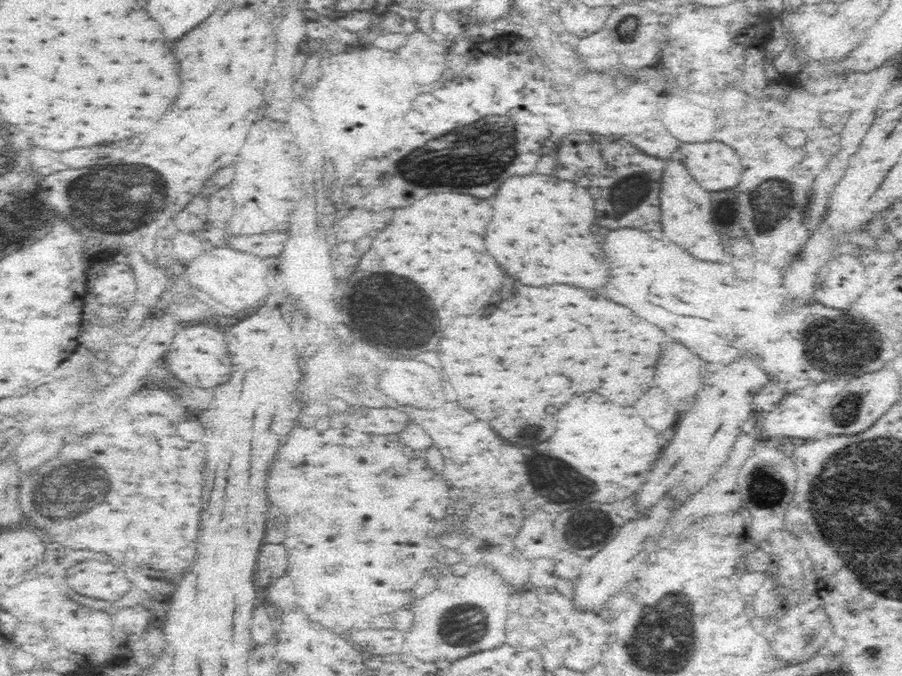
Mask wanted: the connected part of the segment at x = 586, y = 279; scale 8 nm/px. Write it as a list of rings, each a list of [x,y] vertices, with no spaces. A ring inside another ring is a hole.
[[[546,165],[530,174],[508,178],[506,184],[502,184],[494,194],[492,208],[494,224],[488,224],[484,240],[488,244],[488,254],[500,264],[506,274],[522,280],[524,284],[538,286],[548,282],[562,282],[596,290],[606,284],[610,276],[610,266],[606,264],[606,258],[598,252],[598,244],[602,248],[602,236],[594,226],[594,199],[583,186],[558,178]]]

